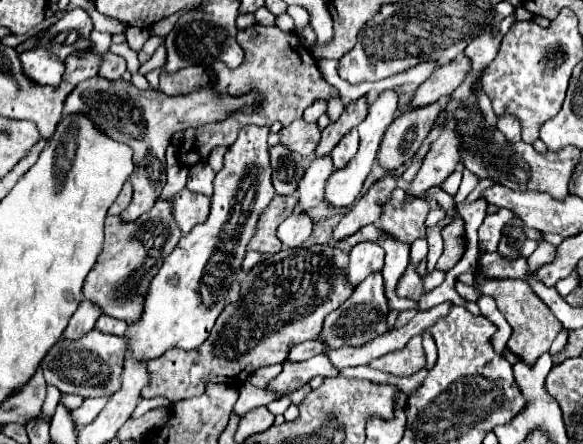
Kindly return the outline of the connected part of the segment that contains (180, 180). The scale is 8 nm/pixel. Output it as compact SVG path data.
M182 164L169 167L167 170L167 181L158 199L172 198L178 191L186 186L189 168Z

